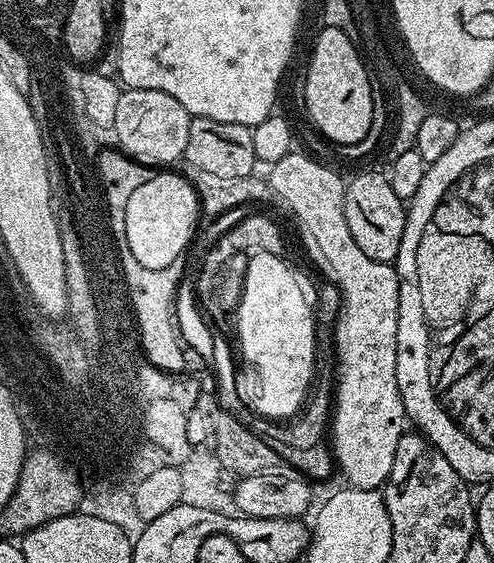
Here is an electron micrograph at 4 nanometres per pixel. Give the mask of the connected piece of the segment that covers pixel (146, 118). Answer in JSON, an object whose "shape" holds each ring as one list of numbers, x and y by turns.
{"shape":[[125,89,115,109,114,140,135,161,161,169,164,163,176,164,184,156,187,133,191,130,190,118,189,111,167,93,155,89]]}

